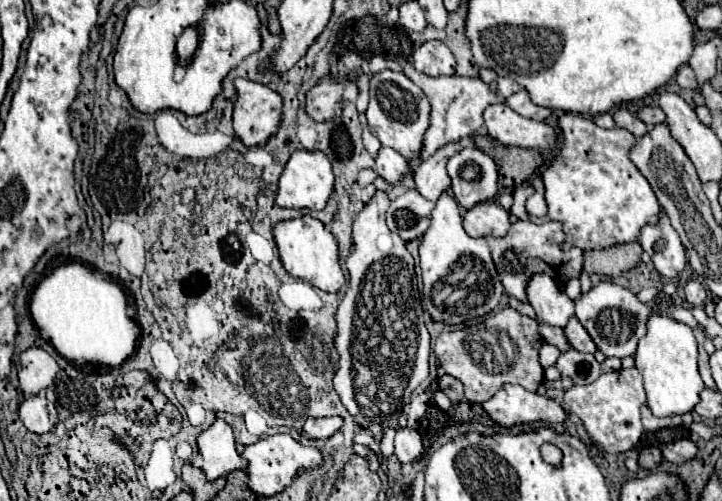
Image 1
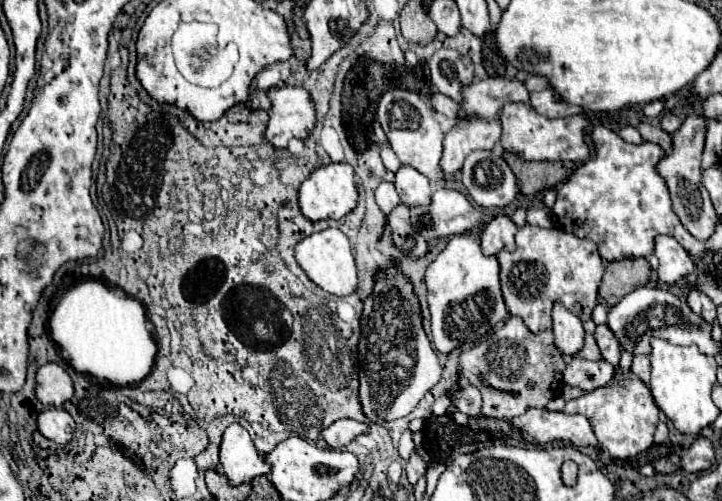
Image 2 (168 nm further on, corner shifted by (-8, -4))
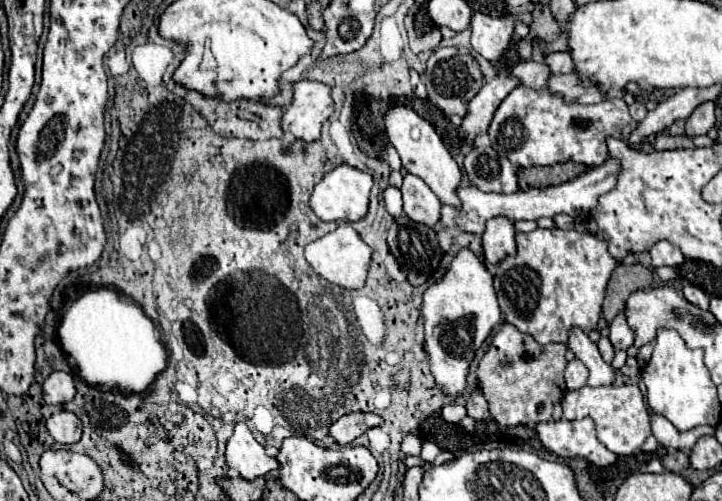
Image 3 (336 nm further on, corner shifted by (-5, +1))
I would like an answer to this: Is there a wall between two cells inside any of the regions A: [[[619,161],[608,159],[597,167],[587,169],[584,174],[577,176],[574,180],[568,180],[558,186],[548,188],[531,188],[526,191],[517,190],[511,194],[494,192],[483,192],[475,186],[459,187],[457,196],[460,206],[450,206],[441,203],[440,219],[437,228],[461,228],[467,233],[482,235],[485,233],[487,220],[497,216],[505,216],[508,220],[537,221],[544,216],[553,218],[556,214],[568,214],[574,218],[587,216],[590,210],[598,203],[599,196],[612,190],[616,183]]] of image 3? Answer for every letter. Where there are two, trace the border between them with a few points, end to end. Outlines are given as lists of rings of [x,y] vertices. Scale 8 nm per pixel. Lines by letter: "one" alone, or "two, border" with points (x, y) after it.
A: one

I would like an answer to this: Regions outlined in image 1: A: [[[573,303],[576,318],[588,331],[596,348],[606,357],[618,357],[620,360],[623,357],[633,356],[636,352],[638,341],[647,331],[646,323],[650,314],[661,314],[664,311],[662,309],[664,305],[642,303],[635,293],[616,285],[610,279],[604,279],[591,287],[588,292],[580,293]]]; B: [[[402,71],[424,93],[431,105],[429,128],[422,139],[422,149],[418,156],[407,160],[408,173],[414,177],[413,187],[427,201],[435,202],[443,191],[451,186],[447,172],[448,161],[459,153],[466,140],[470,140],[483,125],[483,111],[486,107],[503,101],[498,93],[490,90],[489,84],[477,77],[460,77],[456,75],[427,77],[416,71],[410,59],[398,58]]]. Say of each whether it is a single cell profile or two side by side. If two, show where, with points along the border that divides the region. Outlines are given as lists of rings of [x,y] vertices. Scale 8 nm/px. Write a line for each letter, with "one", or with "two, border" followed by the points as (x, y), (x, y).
A: one
B: two, border (464, 141), (460, 139), (441, 146), (410, 173)

